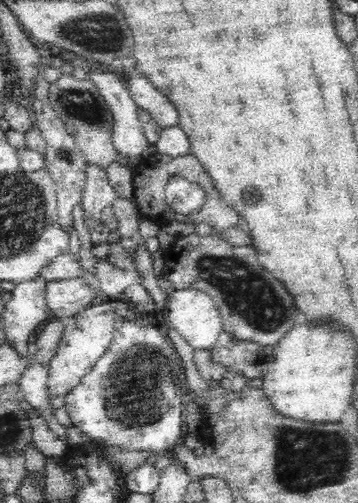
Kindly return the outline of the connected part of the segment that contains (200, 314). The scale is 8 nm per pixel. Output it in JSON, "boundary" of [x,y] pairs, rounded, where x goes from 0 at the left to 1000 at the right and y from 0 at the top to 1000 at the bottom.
{"boundary":[[[547,575],[489,579],[464,594],[461,622],[480,652],[539,696],[587,696],[623,658],[606,600]]]}

